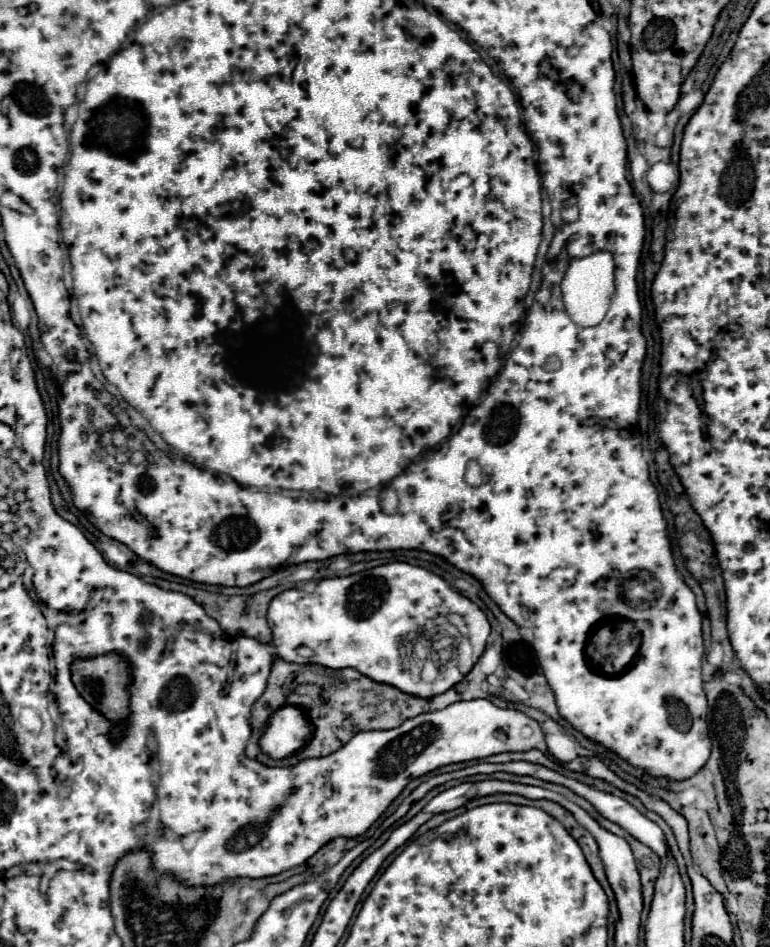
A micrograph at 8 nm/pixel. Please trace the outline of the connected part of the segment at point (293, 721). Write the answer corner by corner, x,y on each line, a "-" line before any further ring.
284,704
266,722
266,728
260,736
260,748
274,760
282,760
304,748
316,726
312,724
308,712
296,704

